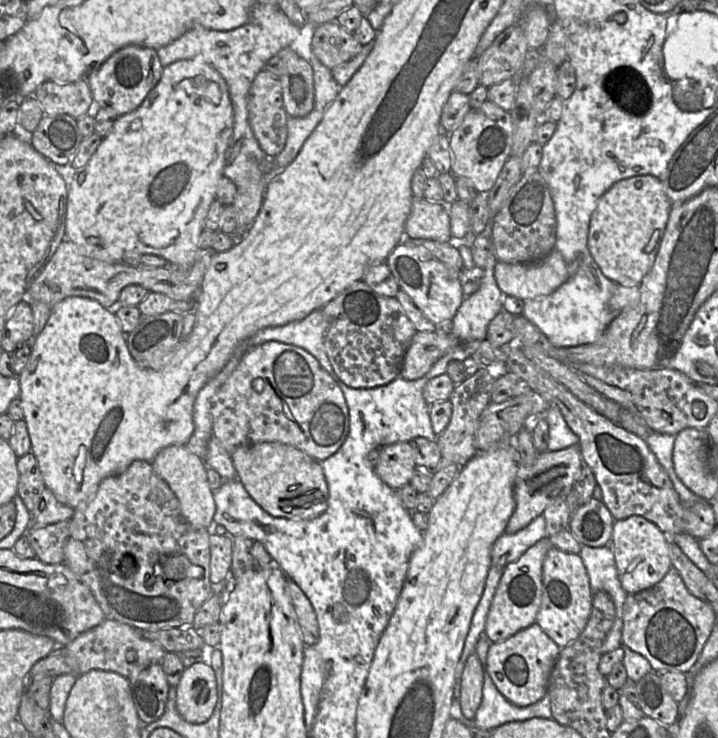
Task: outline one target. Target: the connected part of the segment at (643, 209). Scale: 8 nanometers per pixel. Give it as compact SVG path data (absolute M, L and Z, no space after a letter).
M637 175L615 182L599 199L592 213L588 249L602 273L616 285L640 285L653 265L672 204L661 178Z

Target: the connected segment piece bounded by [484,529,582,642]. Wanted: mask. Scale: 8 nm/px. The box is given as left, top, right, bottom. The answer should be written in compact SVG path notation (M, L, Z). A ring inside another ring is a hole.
M568 530L545 536L530 547L519 559L508 564L496 588L484 632L491 642L499 642L536 623L541 605L542 565L547 552L555 547L561 551L579 554L582 545Z

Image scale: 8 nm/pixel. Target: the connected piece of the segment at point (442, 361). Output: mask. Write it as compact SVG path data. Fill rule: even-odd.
M494 217L489 219L489 222L482 233L484 237L488 239L488 257L485 266L483 267L484 275L480 282L479 289L469 296L465 296L463 302L458 308L454 318L452 319L453 328L452 334L458 338L460 344L457 349L454 349L452 352L447 353L441 357L428 371L425 375L426 379L430 378L433 375L439 374L442 375L446 373L447 366L450 361L458 360L463 362L466 358L472 356L474 352L478 349L481 341L486 339L487 329L490 321L496 317L496 315L503 310L503 299L504 295L499 289L495 276L494 268L497 263L497 257L495 253L495 248L492 242L492 226L493 226Z

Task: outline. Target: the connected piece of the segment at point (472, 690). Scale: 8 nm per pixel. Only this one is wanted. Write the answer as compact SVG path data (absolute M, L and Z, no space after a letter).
M476 652L469 655L462 673L460 706L464 717L472 720L483 696L484 670Z

